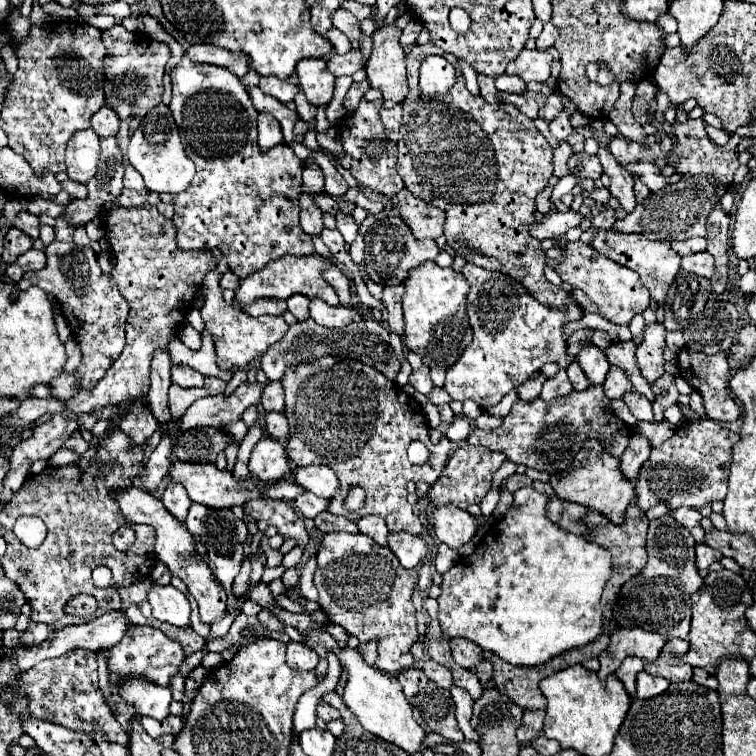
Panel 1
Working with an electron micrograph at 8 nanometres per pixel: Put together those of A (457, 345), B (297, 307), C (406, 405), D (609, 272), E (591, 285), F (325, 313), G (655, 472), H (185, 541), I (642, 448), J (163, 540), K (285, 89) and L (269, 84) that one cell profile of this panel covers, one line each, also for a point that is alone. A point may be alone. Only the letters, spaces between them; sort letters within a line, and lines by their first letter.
A
B
C
D E
F
G
H J
I
K L

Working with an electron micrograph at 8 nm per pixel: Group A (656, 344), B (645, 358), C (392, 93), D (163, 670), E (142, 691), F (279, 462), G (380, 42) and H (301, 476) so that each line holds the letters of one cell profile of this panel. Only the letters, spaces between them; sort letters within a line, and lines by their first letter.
A B
C G
D
E
F
H

